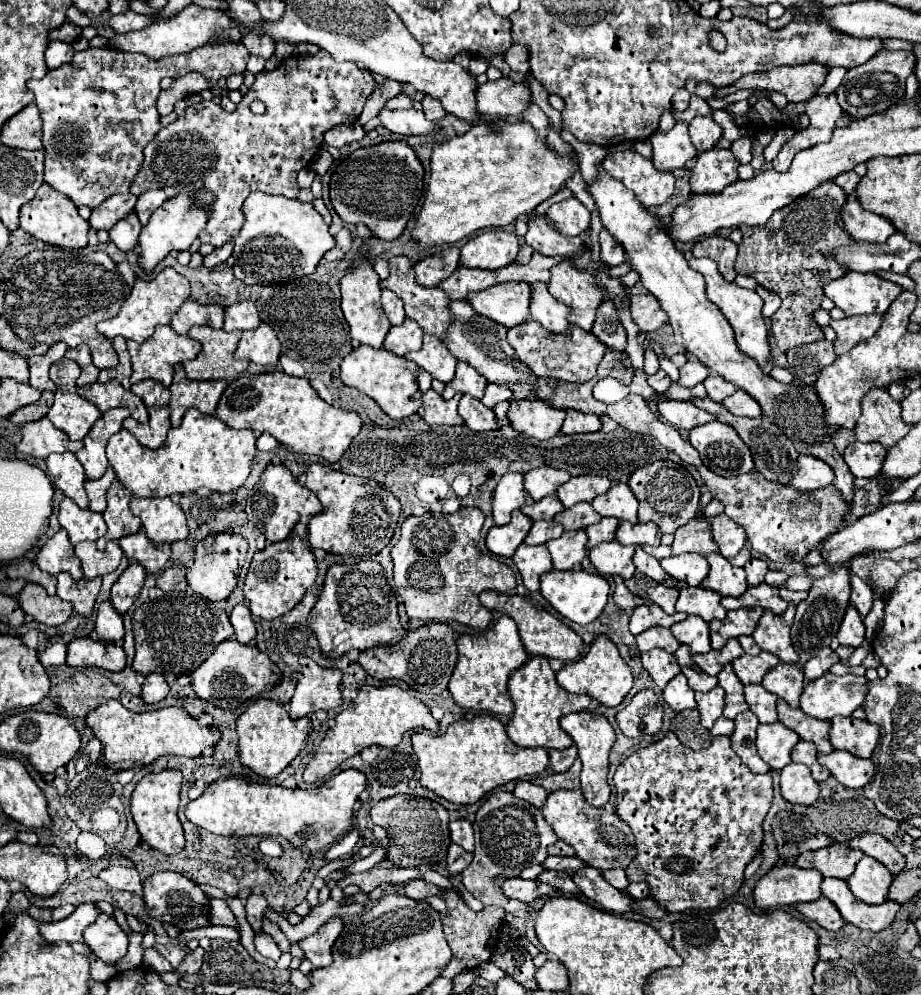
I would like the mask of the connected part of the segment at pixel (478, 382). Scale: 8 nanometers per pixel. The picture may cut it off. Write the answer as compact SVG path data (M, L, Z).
M459 361L459 363L457 363L455 379L445 387L445 391L443 391L441 397L443 397L445 401L449 401L449 399L453 399L457 393L461 393L461 395L467 393L467 395L471 395L471 397L475 397L475 399L481 399L483 393L485 393L485 387L487 387L487 379L485 379L481 373L477 373L471 365Z

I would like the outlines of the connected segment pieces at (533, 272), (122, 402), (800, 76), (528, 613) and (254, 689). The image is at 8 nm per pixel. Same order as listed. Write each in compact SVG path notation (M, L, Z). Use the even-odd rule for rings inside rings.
M533 253L531 261L527 265L507 265L503 269L497 269L497 281L525 281L525 283L535 283L539 279L551 277L551 267L559 265L561 261L573 261L573 257L545 257L541 253Z
M109 381L109 383L91 383L91 385L85 385L85 387L79 387L77 393L91 401L93 405L97 405L97 409L101 413L113 409L113 407L127 407L133 415L135 421L139 423L147 423L147 409L143 405L143 401L133 395L131 391L123 389L117 381Z
M811 61L807 65L779 67L767 73L753 73L735 81L731 89L723 89L723 93L719 93L719 99L739 89L749 89L749 91L763 89L763 91L779 91L791 103L799 103L813 97L813 93L825 83L825 77L827 77L827 67L819 65L817 61Z
M483 591L479 595L479 601L481 601L483 607L487 607L491 611L501 611L517 623L521 641L523 641L525 649L529 651L529 655L559 659L563 663L571 663L571 661L581 657L581 653L583 653L581 637L573 629L569 629L565 623L561 623L557 617L553 617L551 613L537 611L533 605L529 605L529 601L525 597L521 597L521 595L503 595L503 593L497 593L497 591Z
M227 639L215 647L213 655L207 657L199 669L193 671L191 687L195 689L199 699L205 699L215 707L237 709L245 701L255 699L261 693L275 687L279 679L281 679L279 667L265 653L261 653L253 645L241 645L235 639Z

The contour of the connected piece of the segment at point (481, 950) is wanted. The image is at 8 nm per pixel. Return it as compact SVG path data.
M451 889L445 891L443 899L447 903L449 915L441 915L441 921L443 921L445 935L447 935L447 943L449 943L449 947L453 951L453 959L447 965L447 969L443 971L443 977L455 979L461 971L465 971L465 969L477 969L481 963L485 963L485 961L489 961L493 957L497 935L501 931L501 923L503 923L505 911L499 909L499 907L485 907L483 911L477 913L471 907L467 907L461 901L461 897L455 891L451 891Z

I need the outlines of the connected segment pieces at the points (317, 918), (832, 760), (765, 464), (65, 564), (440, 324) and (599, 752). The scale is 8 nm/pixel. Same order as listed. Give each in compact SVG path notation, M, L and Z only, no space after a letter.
M329 898L324 904L318 904L313 910L297 925L291 925L286 919L278 913L267 907L264 917L277 923L285 933L290 942L296 942L316 933L318 929L335 916L361 915L364 905L354 903L349 906L338 905L332 898Z
M831 751L829 755L819 755L819 763L831 771L831 775L851 789L863 789L875 775L875 765L871 759L855 757L847 751Z
M703 397L703 399L691 399L699 409L705 409L707 413L715 415L717 421L733 427L739 437L745 441L745 445L751 449L753 453L753 463L755 463L755 469L765 475L769 481L777 481L781 485L787 485L791 481L791 477L795 475L795 469L797 469L797 449L793 447L793 443L781 433L781 429L777 425L773 425L767 417L757 417L757 419L751 419L751 417L735 417L733 413L729 413L721 403L715 403L711 401L709 397Z
M59 529L51 539L45 541L45 545L37 553L35 563L39 565L39 569L43 569L45 573L51 573L51 575L65 571L73 579L83 577L79 559L73 555L73 545L71 545L65 529Z
M403 255L389 259L389 269L391 269L391 275L389 275L385 281L381 281L381 287L391 289L391 291L405 303L405 313L407 313L407 317L413 319L413 321L417 321L425 333L443 339L443 335L447 333L447 325L451 325L451 309L449 309L451 299L449 299L439 287L437 287L437 289L419 287L419 285L415 283L413 267L411 267L409 259L403 257Z
M589 711L565 715L561 719L561 727L575 741L575 745L579 749L579 759L583 763L581 793L583 793L585 801L591 803L593 807L603 807L611 797L611 787L607 783L607 769L609 769L609 751L611 751L611 747L615 743L613 727L609 725L609 721L603 715L593 715Z

